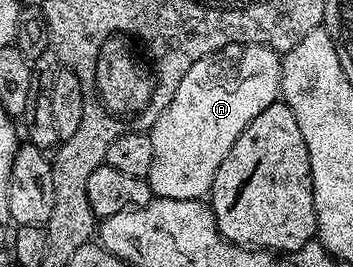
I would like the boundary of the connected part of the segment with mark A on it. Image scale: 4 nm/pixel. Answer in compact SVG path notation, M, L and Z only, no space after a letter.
M255 44L245 45L241 50L244 51L241 52L240 59L233 66L226 67L221 74L216 74L215 68L208 66L208 58L194 63L190 72L182 76L182 84L178 84L174 100L166 104L162 116L158 116L158 120L153 123L150 137L154 144L154 160L150 160L147 179L148 187L152 189L155 197L170 200L203 199L211 191L218 164L222 164L222 160L226 160L226 152L234 148L234 140L242 136L242 132L250 124L250 120L258 116L258 112L266 112L266 108L270 108L270 104L280 98L281 55L269 46Z

